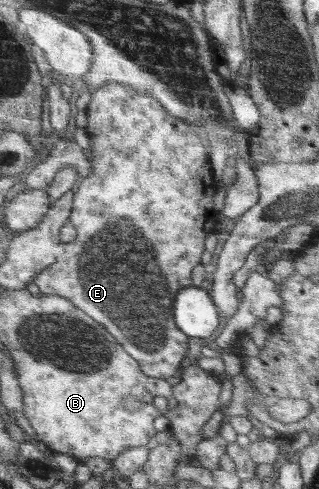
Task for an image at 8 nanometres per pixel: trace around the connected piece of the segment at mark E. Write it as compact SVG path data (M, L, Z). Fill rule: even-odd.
M106 83L98 90L91 91L91 99L85 110L87 113L87 125L85 131L90 141L91 153L93 160L90 162L91 167L88 177L82 178L74 188L73 207L69 216L69 221L77 230L76 238L70 244L62 244L62 256L56 258L56 262L52 266L47 266L41 270L34 278L33 282L39 286L42 295L62 295L64 298L70 299L74 306L81 307L83 311L91 319L109 330L110 334L120 342L120 346L129 354L138 360L141 371L152 378L170 378L176 376L174 372L183 364L184 354L186 354L186 334L176 325L176 319L173 317L174 298L182 288L190 287L190 272L194 266L200 264L200 256L204 252L204 240L206 236L214 230L218 216L214 210L214 193L216 192L217 183L212 178L211 164L208 164L208 154L206 154L206 146L200 144L197 134L192 134L195 128L192 128L184 120L172 116L162 103L158 102L155 96L150 93L143 93L140 90L130 88L126 85L118 83Z

